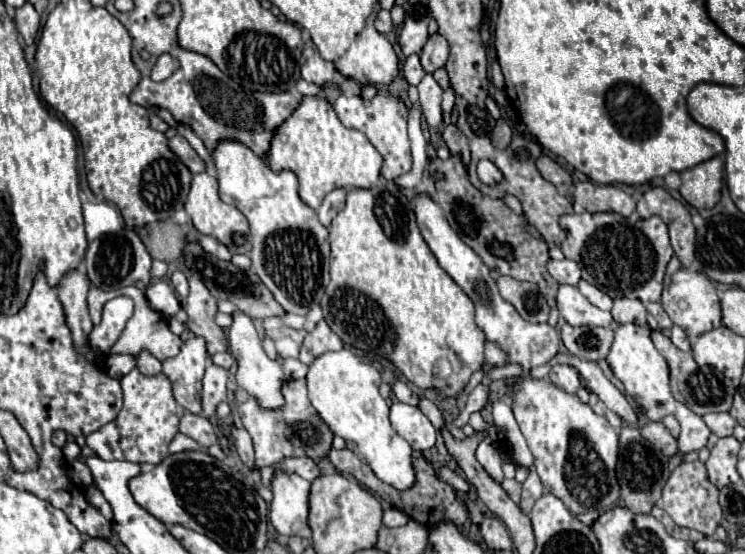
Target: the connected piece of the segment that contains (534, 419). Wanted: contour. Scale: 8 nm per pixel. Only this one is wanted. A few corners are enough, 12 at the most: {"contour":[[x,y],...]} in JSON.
{"contour":[[549,380],[511,384],[545,492],[573,512],[621,498],[619,434]]}

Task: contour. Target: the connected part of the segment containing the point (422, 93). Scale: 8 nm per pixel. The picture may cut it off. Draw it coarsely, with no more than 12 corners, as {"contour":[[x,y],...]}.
{"contour":[[425,74],[417,90],[427,124],[441,126],[441,86]]}

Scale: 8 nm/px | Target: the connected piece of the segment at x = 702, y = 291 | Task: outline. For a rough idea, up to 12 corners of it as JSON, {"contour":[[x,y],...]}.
{"contour":[[679,268],[661,304],[687,336],[721,326],[719,296],[701,272]]}

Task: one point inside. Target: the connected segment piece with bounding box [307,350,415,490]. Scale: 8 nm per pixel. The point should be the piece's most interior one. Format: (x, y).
(345, 391)

